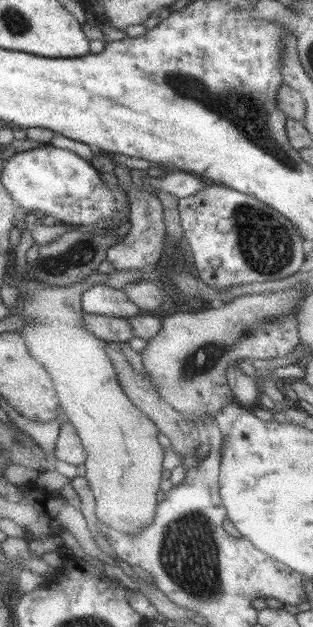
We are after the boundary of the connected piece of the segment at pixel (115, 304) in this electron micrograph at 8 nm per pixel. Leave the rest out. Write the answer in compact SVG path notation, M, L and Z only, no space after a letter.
M103 283L92 284L84 291L82 308L84 313L117 318L129 318L142 313L140 307L128 299L124 289Z

